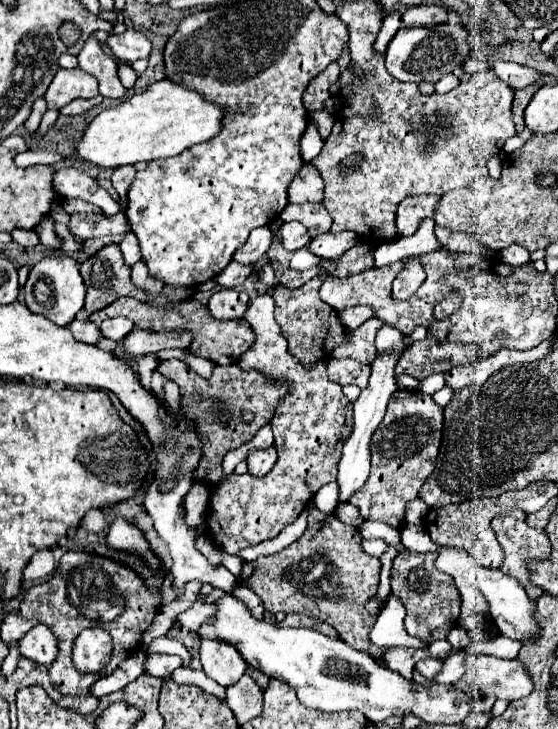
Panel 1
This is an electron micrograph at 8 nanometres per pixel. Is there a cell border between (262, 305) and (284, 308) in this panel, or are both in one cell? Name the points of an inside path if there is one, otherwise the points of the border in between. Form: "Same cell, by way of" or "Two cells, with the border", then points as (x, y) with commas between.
Two cells, with the border (268, 292), (275, 301), (274, 317), (280, 326), (285, 340), (288, 342), (289, 354), (305, 368), (316, 366), (323, 360), (327, 361)

